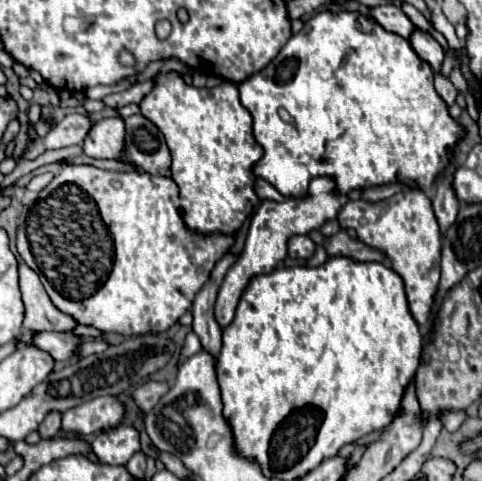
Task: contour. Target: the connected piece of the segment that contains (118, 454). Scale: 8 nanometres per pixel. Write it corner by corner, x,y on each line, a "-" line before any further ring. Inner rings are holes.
134,425
104,431
98,433
98,437
92,441
90,447
100,463
126,465
128,459
140,449
140,431

